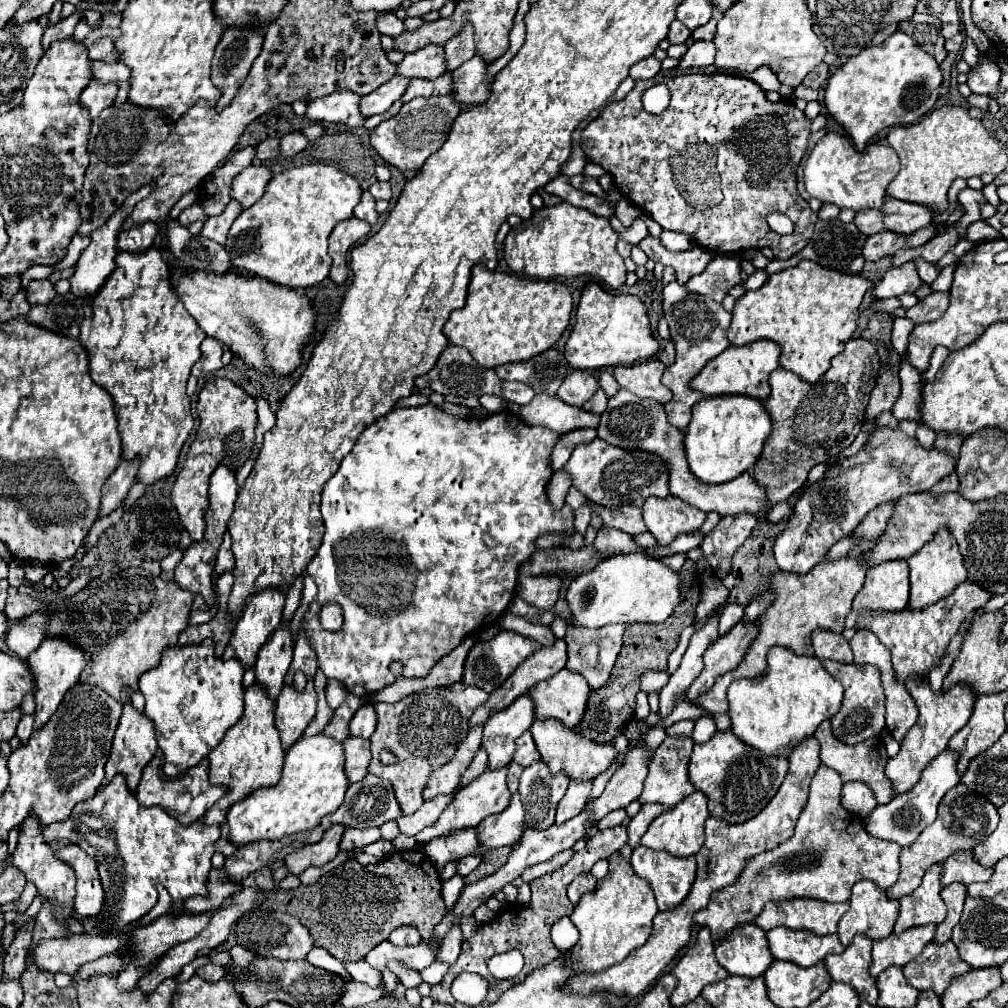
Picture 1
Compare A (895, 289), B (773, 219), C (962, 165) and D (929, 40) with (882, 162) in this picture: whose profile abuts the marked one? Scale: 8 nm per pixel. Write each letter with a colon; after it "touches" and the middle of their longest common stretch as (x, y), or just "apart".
A: apart
B: apart
C: touches (899, 164)
D: apart

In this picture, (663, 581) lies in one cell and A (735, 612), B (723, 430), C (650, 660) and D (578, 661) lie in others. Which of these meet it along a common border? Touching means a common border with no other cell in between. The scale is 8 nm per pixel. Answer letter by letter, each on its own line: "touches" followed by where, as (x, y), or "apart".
A: apart
B: apart
C: touches (672, 611)
D: touches (598, 627)

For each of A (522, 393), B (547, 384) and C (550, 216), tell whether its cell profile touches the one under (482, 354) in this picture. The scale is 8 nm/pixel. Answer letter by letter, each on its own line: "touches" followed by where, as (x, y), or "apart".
A: apart
B: touches (523, 360)
C: touches (536, 278)

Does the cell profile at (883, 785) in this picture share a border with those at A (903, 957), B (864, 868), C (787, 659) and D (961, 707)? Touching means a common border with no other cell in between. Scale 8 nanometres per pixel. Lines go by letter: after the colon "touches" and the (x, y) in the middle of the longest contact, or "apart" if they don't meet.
A: apart
B: touches (834, 770)
C: touches (820, 724)
D: touches (888, 777)

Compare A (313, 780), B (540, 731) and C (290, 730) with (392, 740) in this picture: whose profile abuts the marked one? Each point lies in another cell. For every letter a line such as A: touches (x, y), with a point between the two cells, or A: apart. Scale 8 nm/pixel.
A: apart
B: apart
C: apart

